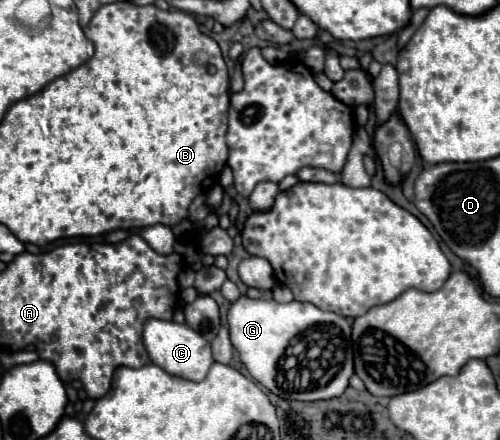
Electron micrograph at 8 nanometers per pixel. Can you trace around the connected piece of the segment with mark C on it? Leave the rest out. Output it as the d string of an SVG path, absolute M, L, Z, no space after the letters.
M150 318L144 324L144 346L146 346L154 364L164 368L172 376L180 376L180 378L186 378L186 380L192 380L192 382L202 382L206 378L210 366L214 364L210 342L204 340L188 324Z

